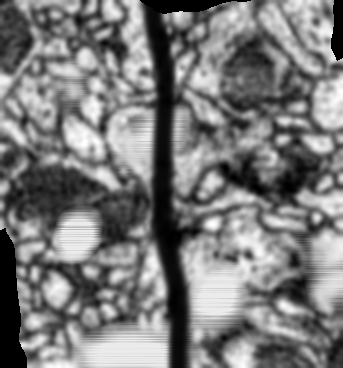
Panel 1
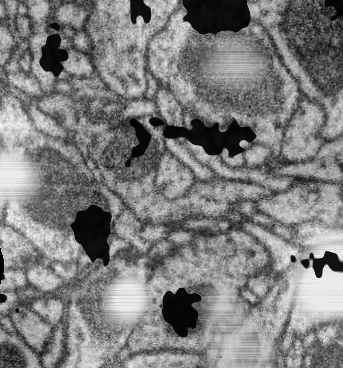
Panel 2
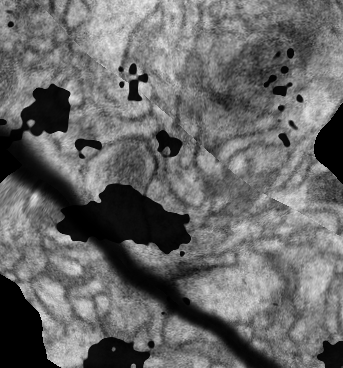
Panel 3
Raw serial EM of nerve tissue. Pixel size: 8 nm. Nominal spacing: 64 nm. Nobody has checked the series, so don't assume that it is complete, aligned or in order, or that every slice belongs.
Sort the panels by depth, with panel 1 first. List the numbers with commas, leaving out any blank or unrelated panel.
1, 3, 2

